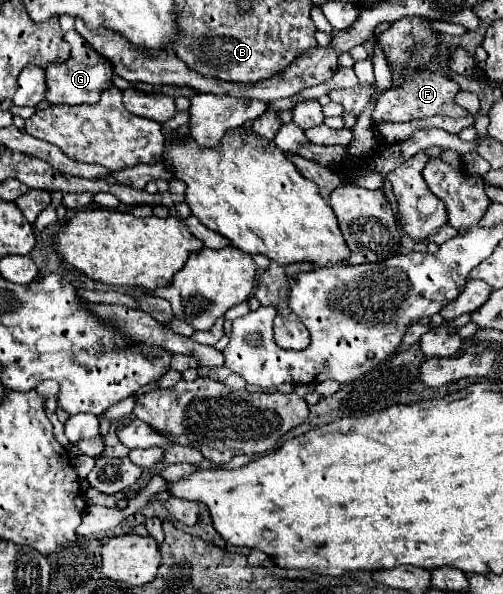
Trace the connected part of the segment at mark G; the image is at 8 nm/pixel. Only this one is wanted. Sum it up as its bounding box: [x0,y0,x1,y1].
[46,30,112,106]

